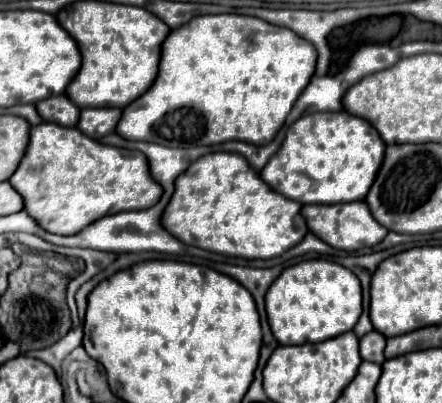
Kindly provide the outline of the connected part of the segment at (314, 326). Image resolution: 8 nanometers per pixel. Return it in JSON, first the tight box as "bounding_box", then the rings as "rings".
{"bounding_box":[265,260,361,344],"rings":[[[305,260],[289,266],[269,286],[265,310],[279,344],[315,344],[349,332],[361,316],[361,284],[357,276],[329,260]]]}

